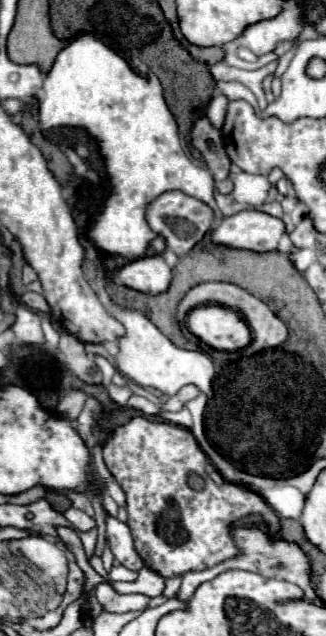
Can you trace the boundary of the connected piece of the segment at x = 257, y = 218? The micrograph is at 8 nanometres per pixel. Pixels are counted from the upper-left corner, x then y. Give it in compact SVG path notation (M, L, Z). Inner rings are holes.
M243 210L229 218L211 232L211 242L227 248L271 252L277 250L281 236L285 234L285 224L279 218L257 210Z

